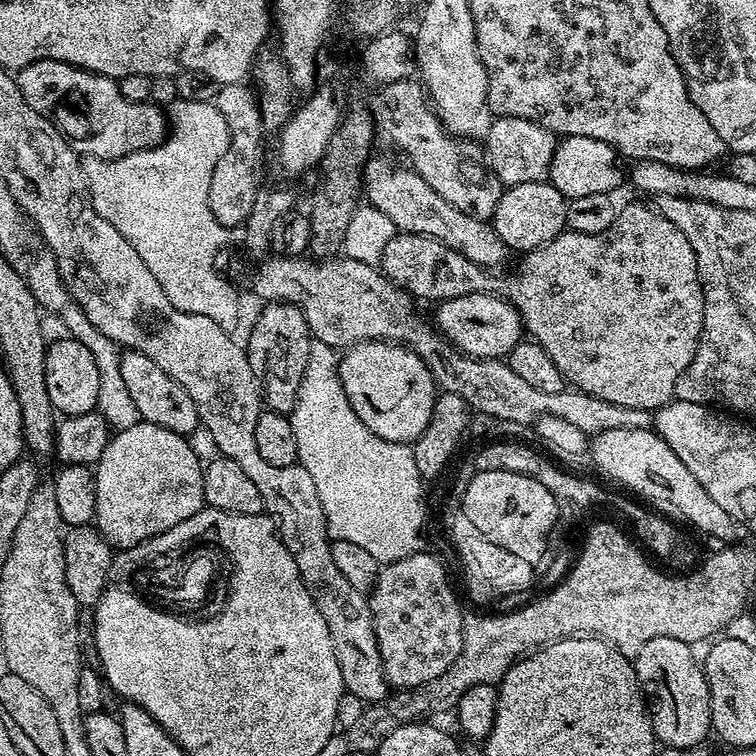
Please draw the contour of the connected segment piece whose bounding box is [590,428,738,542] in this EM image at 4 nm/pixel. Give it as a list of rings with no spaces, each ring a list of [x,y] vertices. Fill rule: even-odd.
[[[611,428],[595,433],[590,440],[590,460],[596,463],[596,468],[602,475],[637,492],[632,494],[655,506],[661,513],[672,518],[685,516],[698,531],[705,532],[716,540],[724,540],[720,542],[735,541],[732,539],[738,529],[737,520],[710,498],[705,487],[690,474],[685,463],[652,428]]]

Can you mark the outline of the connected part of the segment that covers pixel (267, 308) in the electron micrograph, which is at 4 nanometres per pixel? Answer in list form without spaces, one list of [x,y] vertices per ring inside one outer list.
[[[265,303],[246,339],[248,361],[260,384],[263,403],[271,411],[285,414],[291,413],[298,398],[298,386],[302,386],[302,374],[306,374],[306,358],[310,358],[313,341],[303,310],[290,303]]]

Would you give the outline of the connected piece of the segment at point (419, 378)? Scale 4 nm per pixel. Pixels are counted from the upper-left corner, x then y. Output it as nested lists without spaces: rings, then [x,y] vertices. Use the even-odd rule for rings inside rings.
[[[383,340],[357,342],[339,357],[338,371],[342,390],[346,390],[346,398],[350,398],[350,406],[354,406],[354,414],[362,418],[366,430],[378,434],[378,438],[386,438],[386,442],[406,445],[411,445],[420,437],[422,430],[426,430],[426,422],[430,422],[438,389],[426,362],[422,362],[422,358],[418,358],[418,354],[414,354],[411,348]]]

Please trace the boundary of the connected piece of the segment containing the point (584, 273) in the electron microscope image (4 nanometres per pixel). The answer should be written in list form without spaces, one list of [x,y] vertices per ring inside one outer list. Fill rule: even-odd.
[[[651,203],[628,204],[625,208],[623,205],[617,211],[614,222],[610,222],[610,226],[606,226],[606,230],[602,230],[602,234],[578,234],[571,230],[565,230],[550,242],[546,242],[546,246],[538,246],[532,252],[523,253],[519,260],[520,272],[512,272],[509,276],[496,276],[500,274],[493,274],[489,269],[470,262],[470,258],[458,254],[458,250],[450,250],[450,246],[446,246],[434,238],[422,234],[396,232],[386,243],[386,250],[382,254],[379,267],[384,275],[395,282],[399,288],[405,288],[405,290],[412,293],[413,297],[419,298],[421,301],[424,299],[439,302],[465,296],[466,294],[474,294],[475,292],[491,292],[503,296],[520,311],[520,322],[523,331],[536,343],[540,344],[542,350],[546,350],[546,354],[550,354],[550,358],[554,358],[554,364],[558,366],[558,370],[564,375],[565,381],[573,389],[590,394],[594,398],[602,398],[606,402],[614,402],[623,408],[637,408],[647,412],[657,410],[663,407],[664,404],[673,401],[678,382],[683,380],[684,372],[690,366],[690,362],[700,345],[700,335],[704,329],[704,295],[702,294],[694,250],[690,246],[686,234],[682,234],[682,230],[678,230],[678,226],[674,226],[674,222],[670,222],[670,218],[666,218],[661,212],[657,212]]]

